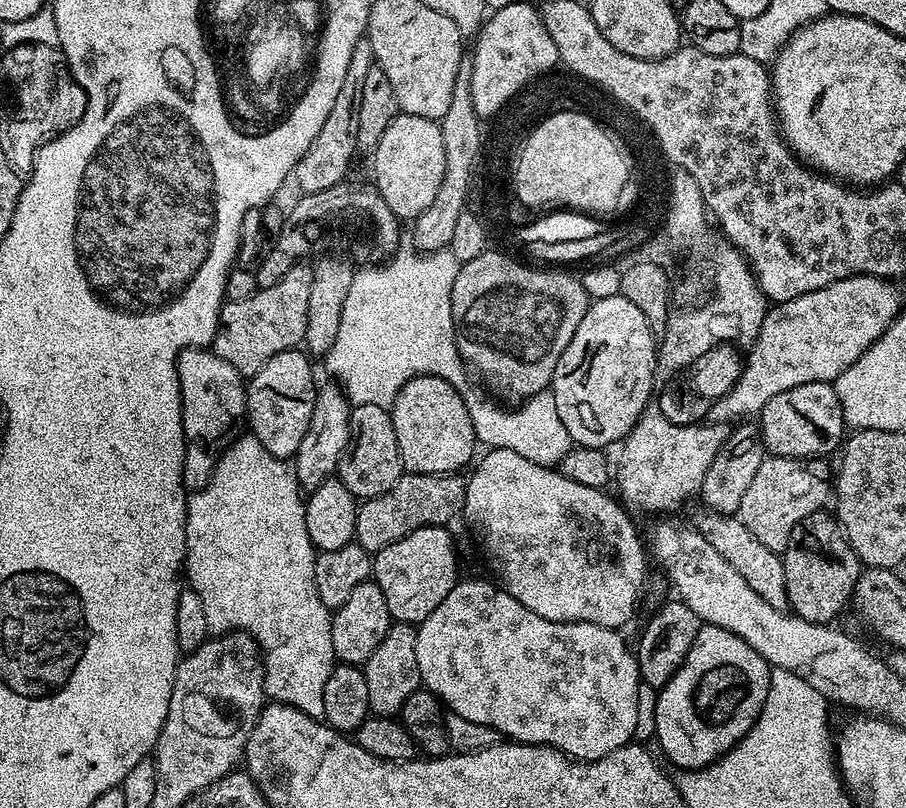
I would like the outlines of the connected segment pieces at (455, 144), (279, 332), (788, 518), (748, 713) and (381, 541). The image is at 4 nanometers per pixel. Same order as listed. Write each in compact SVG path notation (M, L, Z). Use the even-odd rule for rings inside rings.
M466 58L460 63L458 78L454 82L454 98L450 98L450 110L446 110L446 114L438 122L446 146L446 174L442 174L442 186L438 186L434 202L430 202L430 206L426 206L426 210L422 210L422 214L418 214L410 224L413 240L411 243L423 253L439 252L451 245L454 229L458 226L458 220L467 202L467 185L476 167L477 157L476 123L475 117L472 116L471 74L472 61Z
M307 263L295 264L274 286L257 288L250 298L242 298L242 302L225 300L220 308L220 317L216 327L216 337L212 339L210 348L238 374L251 378L274 358L274 354L282 354L291 348L299 349L304 343L306 334L306 309L310 298L310 282L312 270Z
M769 455L758 466L758 474L750 481L738 519L766 550L780 554L790 542L790 534L802 518L821 511L829 503L833 491L834 472L824 458L801 458L799 456Z
M701 623L698 638L690 646L690 654L678 666L674 678L655 693L656 696L656 740L664 751L663 759L676 767L676 770L695 770L710 766L714 761L730 751L737 742L752 729L770 686L772 668L738 634L707 623Z
M411 474L401 475L398 482L386 494L375 496L369 500L363 501L356 510L356 534L355 543L361 544L367 552L373 554L381 552L390 542L398 542L398 538L406 538L419 528L438 528L451 525L451 520L455 516L459 517L464 510L464 486L466 480L463 475L449 474L447 476L435 476L434 474Z

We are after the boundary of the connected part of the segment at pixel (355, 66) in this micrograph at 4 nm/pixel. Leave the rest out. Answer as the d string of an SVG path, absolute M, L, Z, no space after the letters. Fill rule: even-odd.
M365 38L354 46L354 54L350 54L350 66L346 70L346 78L342 82L342 90L338 90L338 98L330 109L330 115L326 117L326 122L322 130L318 130L318 135L314 142L310 142L310 150L302 154L302 158L296 164L294 180L301 189L301 193L325 192L336 184L345 183L348 167L352 164L352 159L358 156L356 143L358 142L358 105L362 103L362 82L366 74L370 71L370 66L374 63L370 42Z

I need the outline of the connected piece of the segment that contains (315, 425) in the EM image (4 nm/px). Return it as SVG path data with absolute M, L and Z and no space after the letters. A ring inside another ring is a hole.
M334 382L324 383L317 389L313 414L310 414L310 426L306 426L306 434L294 457L296 477L305 493L318 490L322 482L333 479L340 467L340 455L344 453L346 442L350 438L350 414L352 406L343 389Z

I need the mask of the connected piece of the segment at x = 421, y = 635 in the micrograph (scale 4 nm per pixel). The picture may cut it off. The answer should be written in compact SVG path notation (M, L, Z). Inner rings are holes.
M461 579L450 590L450 594L446 594L446 598L438 602L438 610L434 610L430 618L426 618L418 625L414 654L418 654L418 674L421 685L427 691L434 693L451 715L461 716L470 722L478 722L478 726L490 726L495 732L500 733L501 737L518 744L543 744L545 748L556 748L573 761L601 760L606 758L606 754L633 743L635 736L632 735L640 724L642 681L633 649L620 637L621 633L615 628L598 626L590 622L577 620L554 622L550 618L542 618L542 614L534 614L534 610L526 610L526 606L522 606L518 598L514 598L495 583L492 584L487 584L484 580Z

